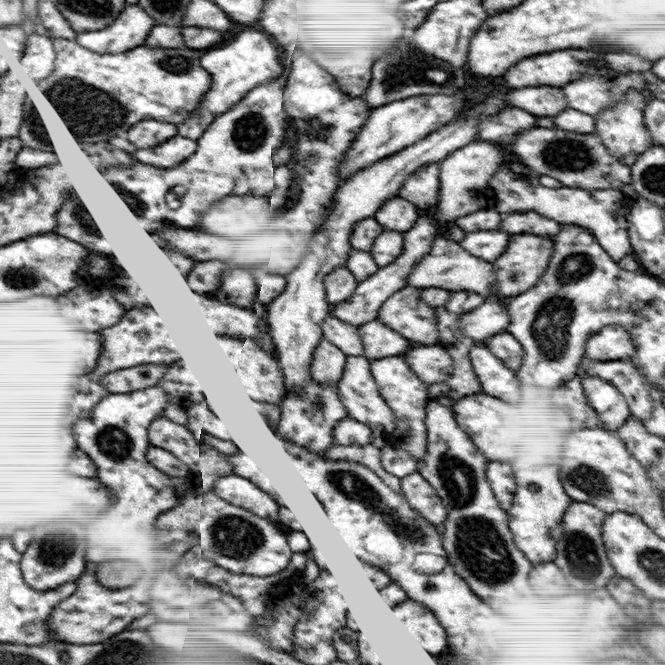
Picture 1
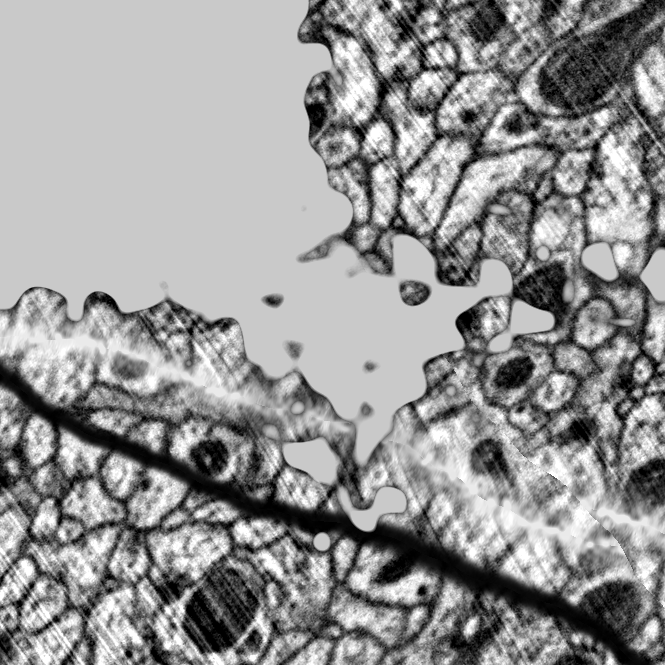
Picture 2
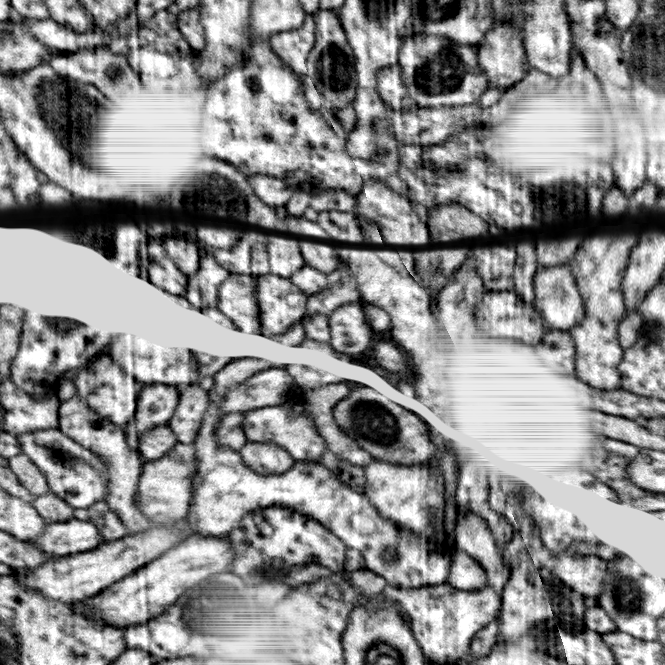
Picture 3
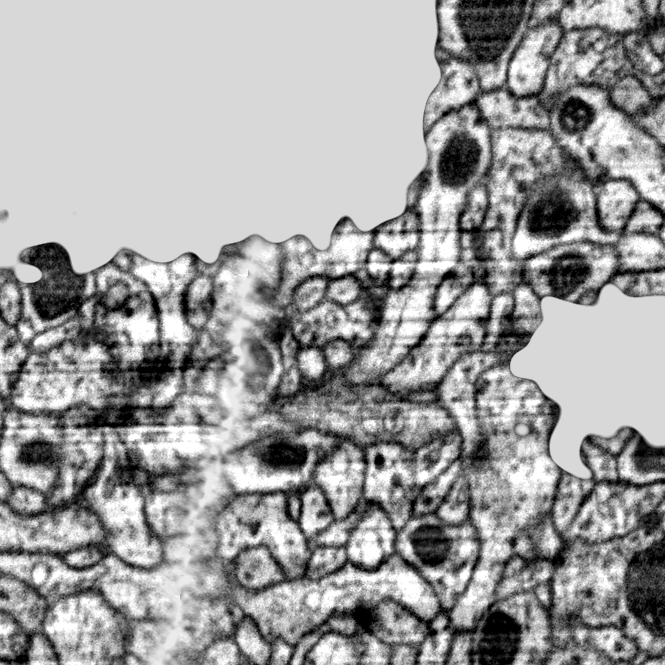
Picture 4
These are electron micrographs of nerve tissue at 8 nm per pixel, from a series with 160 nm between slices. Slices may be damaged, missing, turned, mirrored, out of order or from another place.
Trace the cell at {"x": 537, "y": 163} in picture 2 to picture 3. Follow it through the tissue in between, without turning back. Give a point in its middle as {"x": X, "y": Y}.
{"x": 212, "y": 201}

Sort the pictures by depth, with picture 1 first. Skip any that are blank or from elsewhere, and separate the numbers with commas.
1, 3, 4, 2

